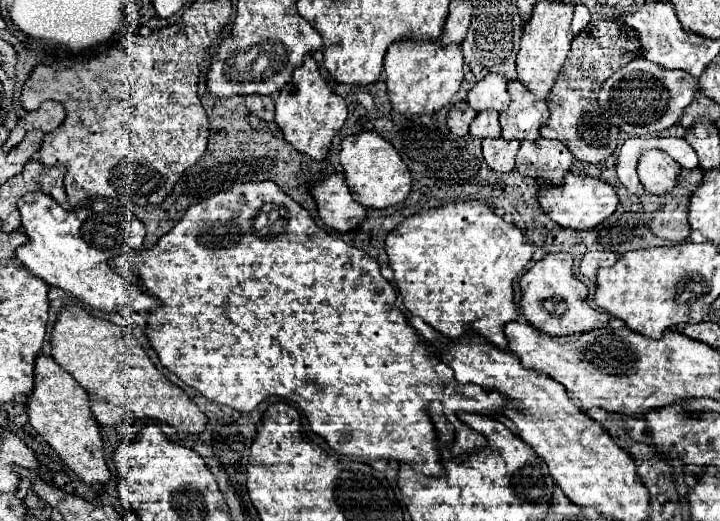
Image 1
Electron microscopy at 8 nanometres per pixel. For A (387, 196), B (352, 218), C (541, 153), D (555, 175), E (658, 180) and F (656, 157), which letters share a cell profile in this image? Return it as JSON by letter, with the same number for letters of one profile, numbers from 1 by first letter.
{"A":1,"B":2,"C":3,"D":3,"E":4,"F":4}

